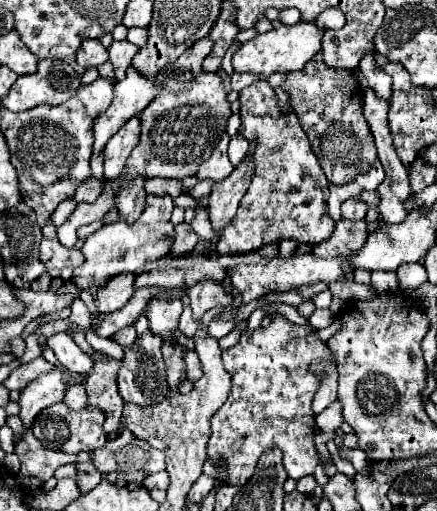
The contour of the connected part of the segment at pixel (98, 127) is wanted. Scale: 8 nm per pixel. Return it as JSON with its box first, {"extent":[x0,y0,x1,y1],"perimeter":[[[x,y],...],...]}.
{"extent":[92,68,158,154],"perimeter":[[[136,68],[126,70],[126,78],[116,82],[114,86],[114,98],[112,104],[104,114],[100,114],[94,122],[94,150],[92,154],[100,154],[110,140],[112,134],[132,116],[140,114],[152,98],[158,94],[158,88],[154,88],[152,80],[138,74]]]}

